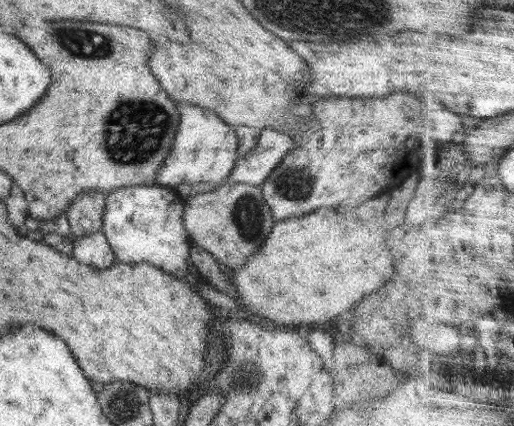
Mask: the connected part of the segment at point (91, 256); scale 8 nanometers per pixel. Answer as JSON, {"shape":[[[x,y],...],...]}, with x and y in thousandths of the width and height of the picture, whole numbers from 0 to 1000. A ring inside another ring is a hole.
{"shape":[[[196,545],[148,556],[140,575],[146,608],[165,622],[200,634],[228,617],[220,587]]]}

